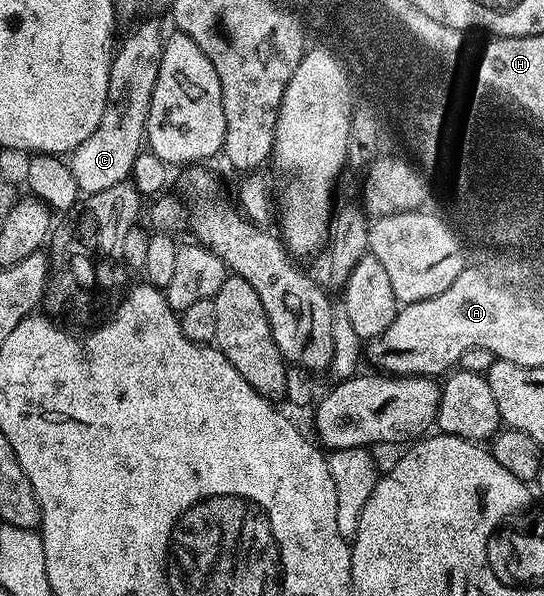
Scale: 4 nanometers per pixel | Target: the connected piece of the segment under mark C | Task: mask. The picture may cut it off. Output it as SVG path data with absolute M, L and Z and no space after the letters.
M148 21L145 25L134 26L125 35L124 42L121 45L119 42L118 48L113 52L110 83L106 87L106 111L102 111L102 119L98 127L94 127L94 135L90 135L90 139L83 141L70 155L70 168L81 194L115 190L116 185L131 178L135 157L141 153L146 141L144 128L150 111L154 83L158 83L158 67L163 50L162 32L160 33L159 27L154 22Z

